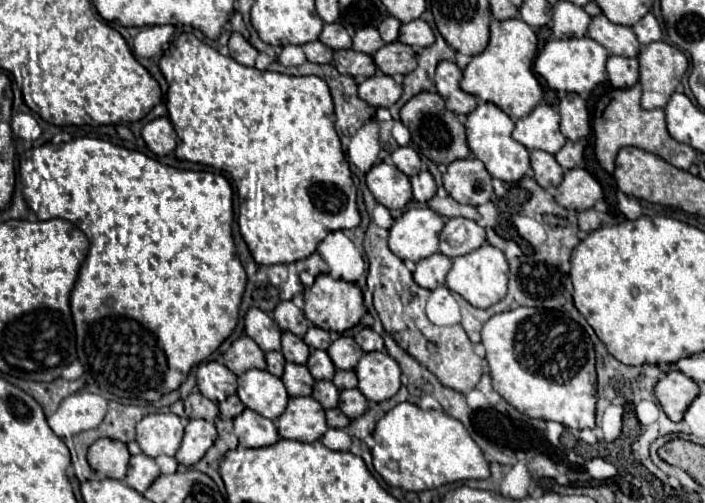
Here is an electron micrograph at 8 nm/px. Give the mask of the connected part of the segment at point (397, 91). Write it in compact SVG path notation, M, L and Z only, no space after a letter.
M376 72L358 86L358 96L374 108L390 108L402 94L402 86L392 76Z

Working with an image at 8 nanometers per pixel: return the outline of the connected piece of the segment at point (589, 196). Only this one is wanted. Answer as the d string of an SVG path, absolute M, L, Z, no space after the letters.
M572 168L572 170L566 170L564 172L564 180L560 182L560 186L556 188L556 194L554 194L556 202L568 210L588 210L592 208L600 198L602 198L602 188L600 184L584 170L584 168Z

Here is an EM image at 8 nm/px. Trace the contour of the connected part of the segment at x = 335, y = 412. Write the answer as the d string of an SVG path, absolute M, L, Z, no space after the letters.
M332 408L326 412L326 422L330 428L346 428L350 420L338 408Z

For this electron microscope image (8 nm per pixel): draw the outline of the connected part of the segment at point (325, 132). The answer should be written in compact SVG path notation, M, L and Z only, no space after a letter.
M182 34L174 42L174 48L170 48L170 52L166 52L160 58L160 72L164 74L164 78L168 82L168 94L166 94L168 118L174 124L174 130L176 130L178 142L180 142L176 146L176 156L180 160L188 160L188 162L196 162L196 164L204 164L204 166L222 170L234 180L236 190L238 190L238 200L240 200L238 228L240 228L244 242L248 244L252 258L258 264L292 264L292 262L304 260L316 250L318 242L322 242L326 238L326 234L336 232L336 230L356 228L360 224L360 212L356 208L356 188L352 184L352 174L350 174L348 162L344 158L340 138L334 130L332 96L330 96L330 90L322 78L318 78L318 76L284 76L284 74L276 74L276 72L260 72L256 68L242 66L234 58L218 54L212 46L204 44L194 34Z

